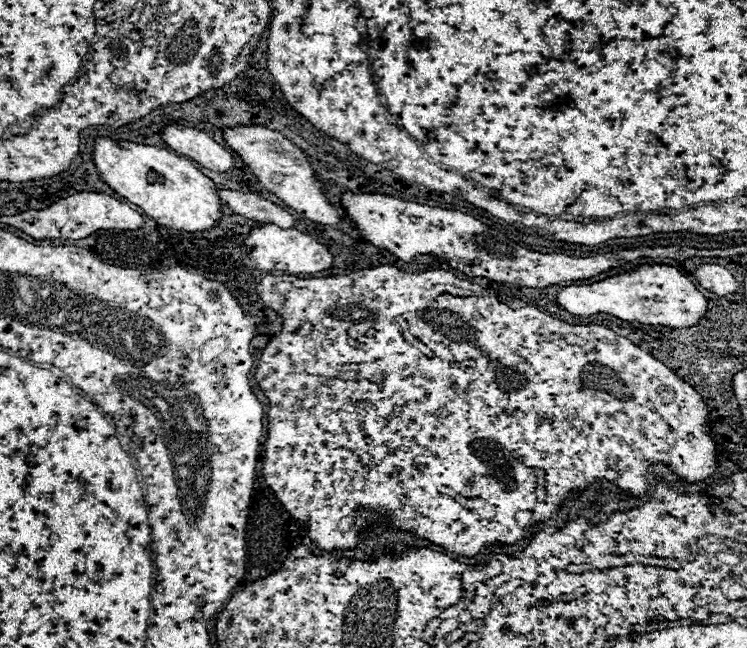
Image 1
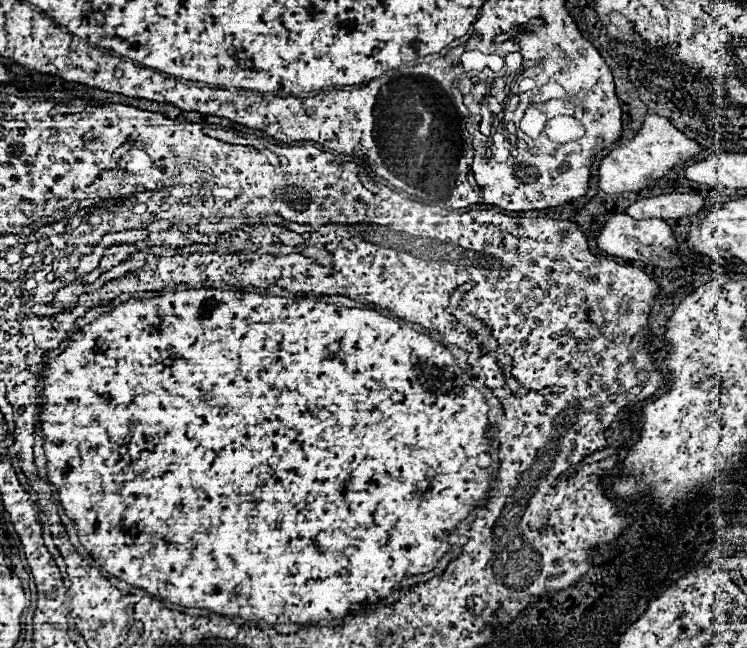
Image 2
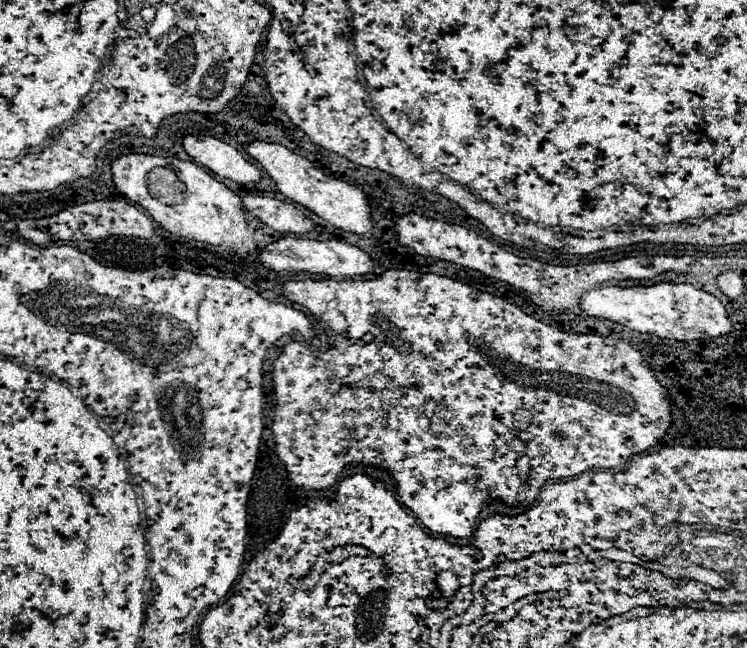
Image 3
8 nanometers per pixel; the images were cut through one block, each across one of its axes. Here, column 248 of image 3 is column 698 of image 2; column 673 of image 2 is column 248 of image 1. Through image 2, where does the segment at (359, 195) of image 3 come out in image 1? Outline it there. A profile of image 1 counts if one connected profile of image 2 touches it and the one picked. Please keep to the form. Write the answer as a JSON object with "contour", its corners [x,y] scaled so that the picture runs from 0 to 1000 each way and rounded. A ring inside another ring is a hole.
{"contour":[[[335,191],[335,194],[313,194],[313,198],[300,198],[297,210],[303,222],[324,244],[324,250],[335,259],[335,265],[345,275],[345,281],[364,299],[369,299],[383,318],[396,324],[402,333],[426,343],[426,346],[439,346],[450,349],[455,343],[455,330],[447,321],[442,309],[434,302],[434,284],[423,278],[410,238],[394,225],[386,213],[380,213],[375,204],[361,201],[348,191]]]}

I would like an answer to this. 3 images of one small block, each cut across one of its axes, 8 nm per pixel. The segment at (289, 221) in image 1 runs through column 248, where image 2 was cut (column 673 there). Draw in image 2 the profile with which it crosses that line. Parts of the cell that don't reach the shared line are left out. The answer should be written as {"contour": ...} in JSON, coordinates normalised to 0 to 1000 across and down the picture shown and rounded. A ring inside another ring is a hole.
{"contour":[[[884,299],[873,306],[859,306],[838,321],[838,330],[862,340],[862,336],[918,336],[942,321],[942,306],[934,299]]]}

